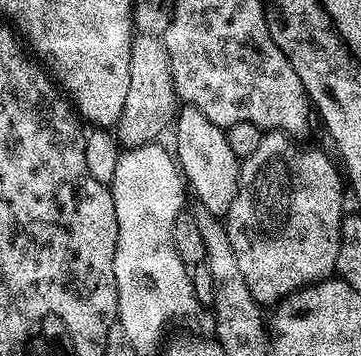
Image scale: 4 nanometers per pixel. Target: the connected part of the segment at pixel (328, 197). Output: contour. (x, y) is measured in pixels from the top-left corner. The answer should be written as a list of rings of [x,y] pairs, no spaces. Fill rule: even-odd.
[[[280,130],[263,133],[260,148],[241,163],[238,191],[232,200],[232,208],[224,215],[232,252],[236,252],[240,272],[244,280],[248,280],[248,292],[252,292],[259,304],[277,304],[293,290],[329,279],[336,270],[344,219],[344,178],[333,157],[330,159],[314,146],[297,146],[293,140],[289,133]]]

